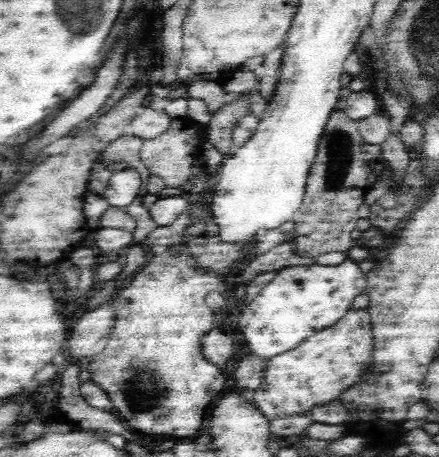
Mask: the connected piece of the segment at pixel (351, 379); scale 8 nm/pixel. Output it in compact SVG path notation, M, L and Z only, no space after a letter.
M350 310L344 314L342 320L332 324L330 328L324 328L322 332L310 336L306 342L302 342L298 348L288 350L276 358L270 358L264 362L264 376L258 392L254 394L256 408L260 414L264 414L266 422L272 422L276 418L284 416L308 416L312 408L320 408L320 404L332 404L332 400L338 398L342 390L352 386L364 368L364 364L370 362L370 350L372 350L372 320L368 316L368 310Z

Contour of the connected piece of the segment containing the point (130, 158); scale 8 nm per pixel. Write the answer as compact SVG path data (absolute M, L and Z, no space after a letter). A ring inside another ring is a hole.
M122 136L118 140L114 140L102 154L102 162L110 168L110 164L120 164L126 162L132 170L136 170L140 174L142 180L146 180L148 172L146 172L146 164L140 160L140 152L146 140L136 138L136 136Z

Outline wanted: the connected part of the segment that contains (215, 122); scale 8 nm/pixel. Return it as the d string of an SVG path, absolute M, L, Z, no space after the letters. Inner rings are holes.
M244 96L238 98L240 100L232 106L224 104L224 108L220 108L220 112L216 112L212 120L206 124L206 140L214 144L214 148L220 150L224 156L232 154L232 128L236 126L236 120L250 112L248 100Z

